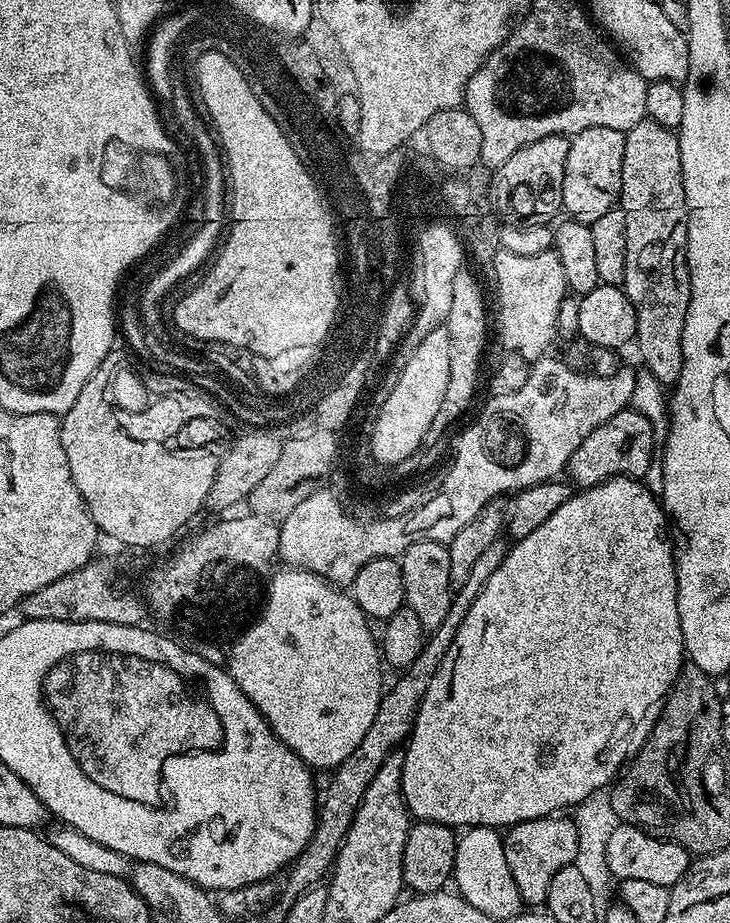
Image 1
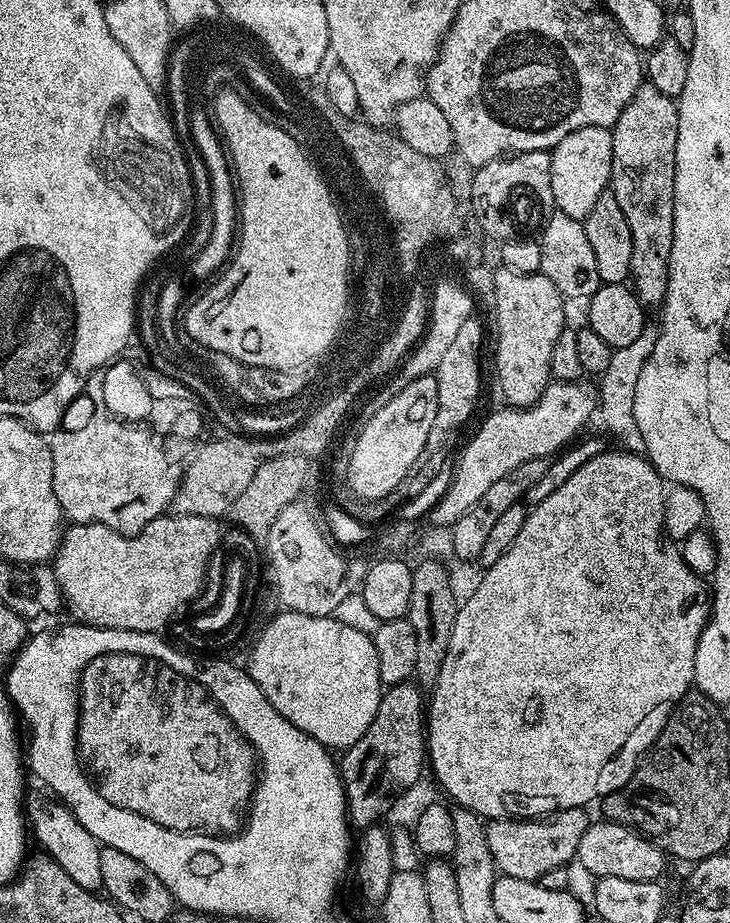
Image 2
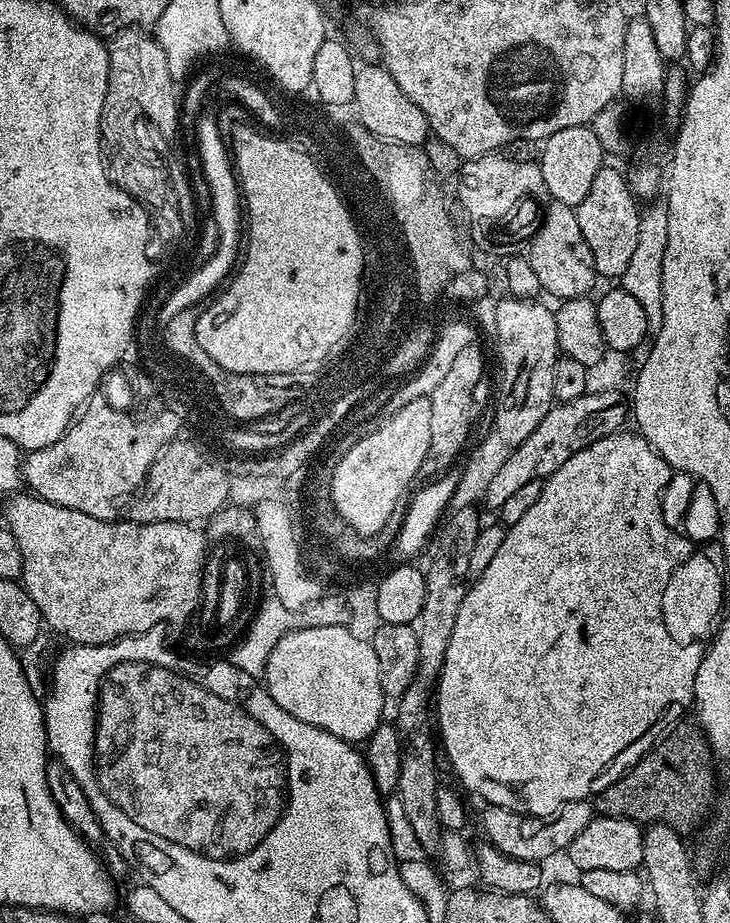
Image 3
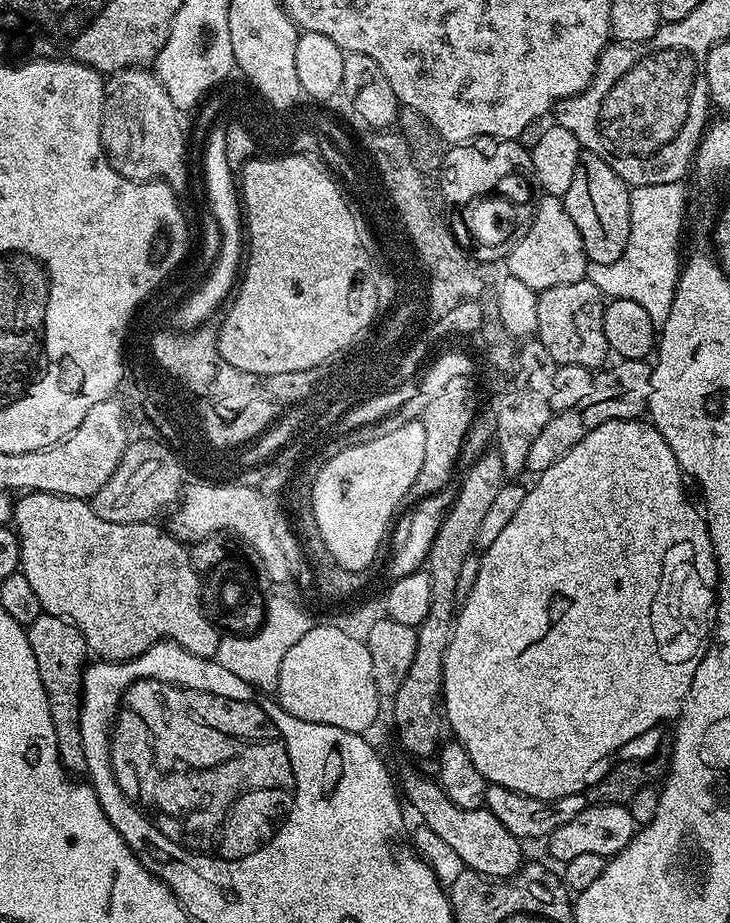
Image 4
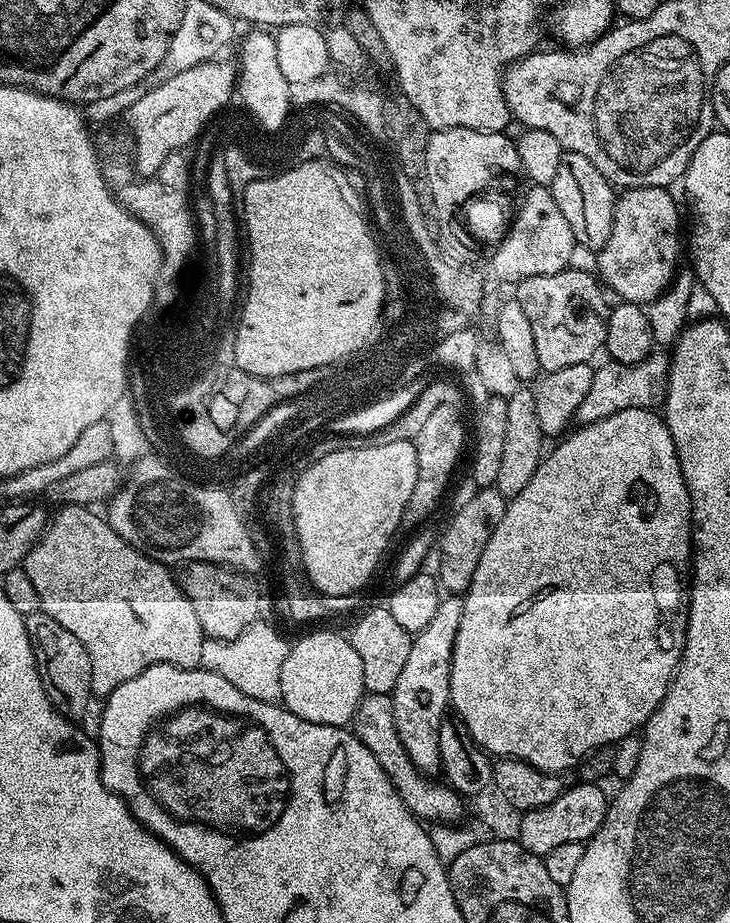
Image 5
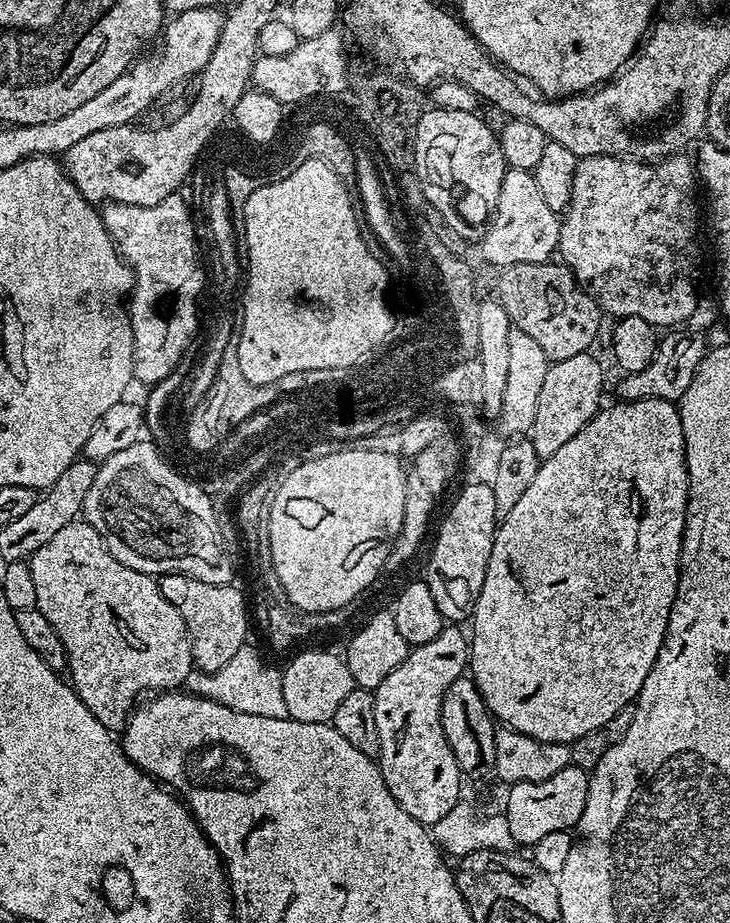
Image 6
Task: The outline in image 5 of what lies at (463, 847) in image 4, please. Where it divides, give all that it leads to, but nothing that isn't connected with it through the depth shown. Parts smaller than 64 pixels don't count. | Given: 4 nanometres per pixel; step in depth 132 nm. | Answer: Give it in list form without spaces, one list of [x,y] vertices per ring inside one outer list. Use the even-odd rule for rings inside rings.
[[[367,693],[360,699],[358,710],[352,719],[350,730],[374,754],[378,766],[386,770],[386,778],[394,786],[395,792],[415,818],[424,822],[454,824],[461,821],[464,814],[465,801],[459,793],[444,782],[434,782],[406,754],[406,746],[402,746],[402,738],[398,738],[398,726],[394,726],[394,706],[389,694]]]

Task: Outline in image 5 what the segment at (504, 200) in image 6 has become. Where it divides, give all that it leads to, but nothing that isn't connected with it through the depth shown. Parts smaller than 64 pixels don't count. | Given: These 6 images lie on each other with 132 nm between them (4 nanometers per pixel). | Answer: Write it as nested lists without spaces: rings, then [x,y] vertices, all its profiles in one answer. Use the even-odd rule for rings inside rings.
[[[532,186],[529,189],[524,201],[515,209],[510,229],[503,233],[494,248],[491,275],[500,282],[519,282],[538,274],[558,274],[568,267],[570,252],[577,244],[570,222],[566,222],[562,210],[558,210],[558,202],[554,202],[551,187]]]

